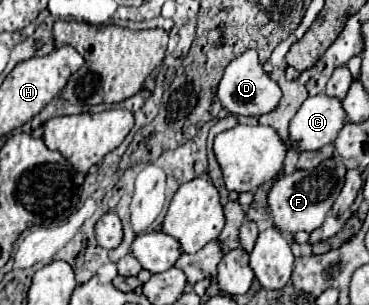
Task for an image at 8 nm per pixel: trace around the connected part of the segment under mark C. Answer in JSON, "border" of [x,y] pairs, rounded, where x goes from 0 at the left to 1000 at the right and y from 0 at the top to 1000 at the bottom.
{"border":[[[859,308],[832,321],[783,413],[783,459],[805,492],[864,492],[897,472],[935,413],[935,361],[919,321]]]}

